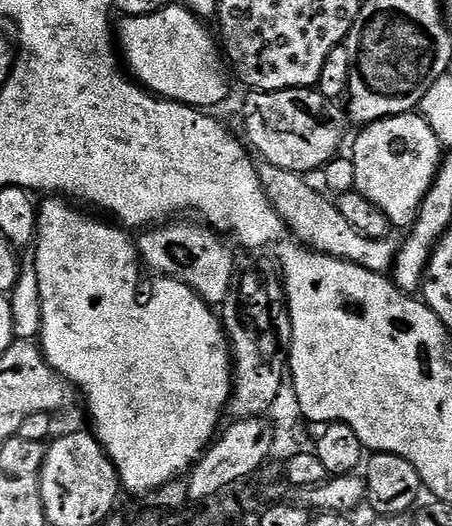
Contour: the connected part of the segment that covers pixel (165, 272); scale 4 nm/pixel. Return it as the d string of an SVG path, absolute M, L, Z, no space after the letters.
M170 221L139 235L142 236L137 236L136 239L138 258L147 272L155 271L155 276L179 279L184 285L188 285L188 289L195 291L205 303L225 303L236 282L235 248L230 248L222 240L225 238L219 232L198 221Z

